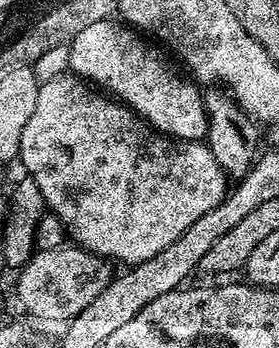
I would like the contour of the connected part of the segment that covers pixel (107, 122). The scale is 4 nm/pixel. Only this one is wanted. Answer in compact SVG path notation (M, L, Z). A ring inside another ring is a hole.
M65 73L58 74L55 78L48 79L47 82L45 79L39 85L36 108L32 111L32 116L28 116L28 124L24 124L24 132L20 136L18 158L23 168L26 169L23 171L29 178L36 180L36 188L40 188L44 196L47 211L55 214L62 221L67 235L77 245L92 251L93 254L99 254L101 258L109 258L115 263L126 262L122 264L127 267L135 266L156 256L156 252L164 252L164 248L168 248L172 240L180 240L180 236L184 236L184 232L188 232L188 228L192 228L192 224L196 224L196 220L200 220L204 212L212 212L216 204L223 202L228 193L228 185L226 186L228 176L222 171L220 164L216 164L216 158L206 147L205 141L179 142L177 138L168 138L165 134L158 133L150 123L135 114L129 106L92 88L91 83L79 78L77 74Z

